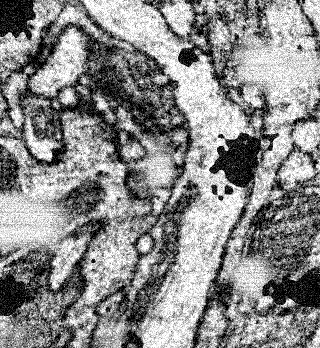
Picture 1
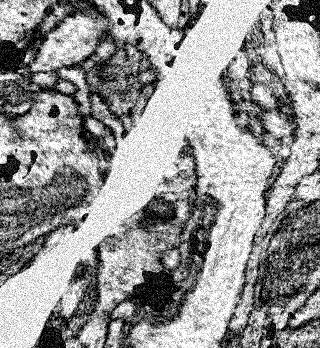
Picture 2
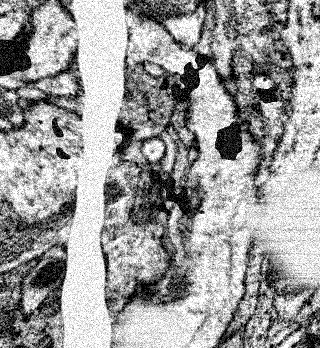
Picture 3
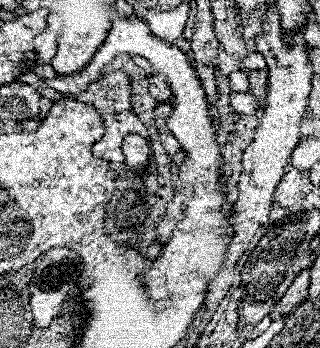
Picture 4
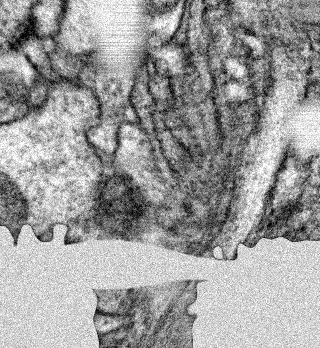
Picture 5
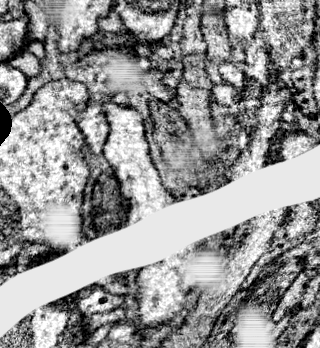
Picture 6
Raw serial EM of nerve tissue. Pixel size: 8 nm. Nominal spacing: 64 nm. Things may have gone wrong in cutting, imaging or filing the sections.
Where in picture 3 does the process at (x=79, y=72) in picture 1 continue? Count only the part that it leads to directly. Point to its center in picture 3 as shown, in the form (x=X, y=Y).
(x=56, y=37)

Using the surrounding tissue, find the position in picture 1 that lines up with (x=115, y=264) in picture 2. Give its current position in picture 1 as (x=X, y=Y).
(x=100, y=258)

